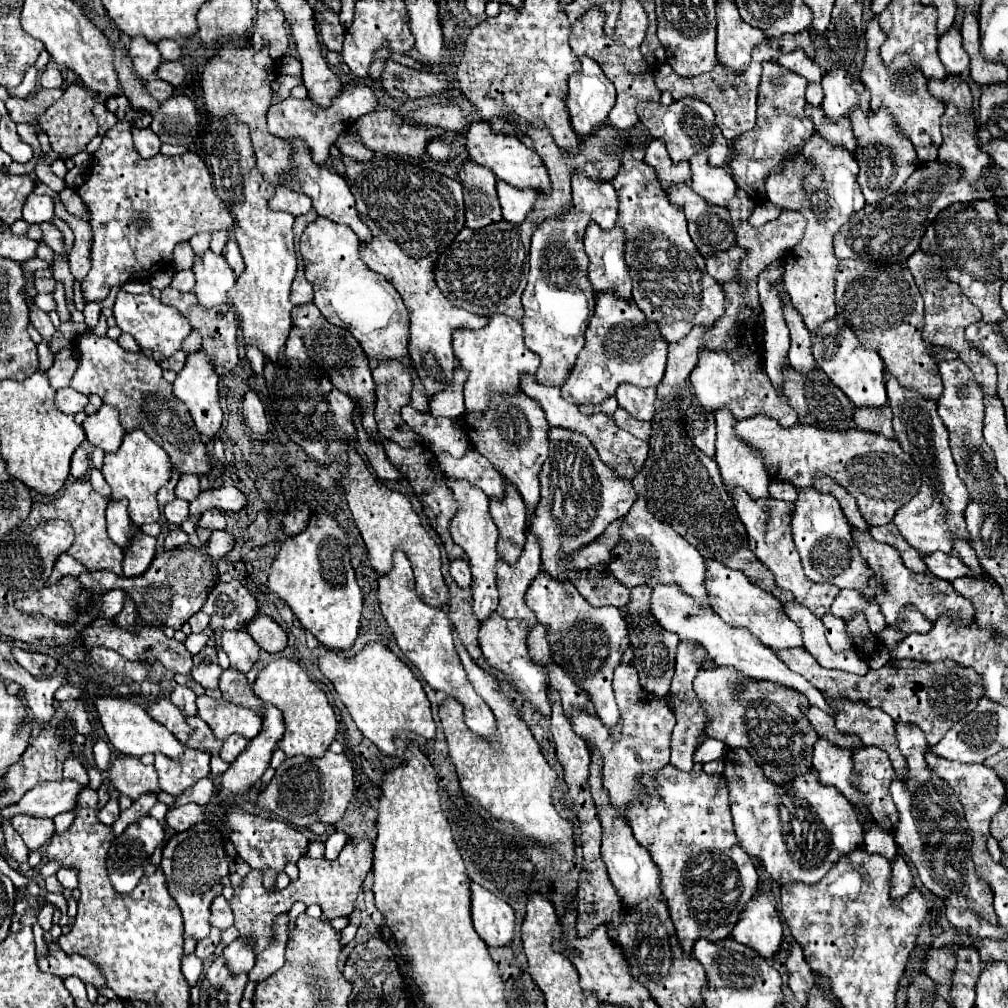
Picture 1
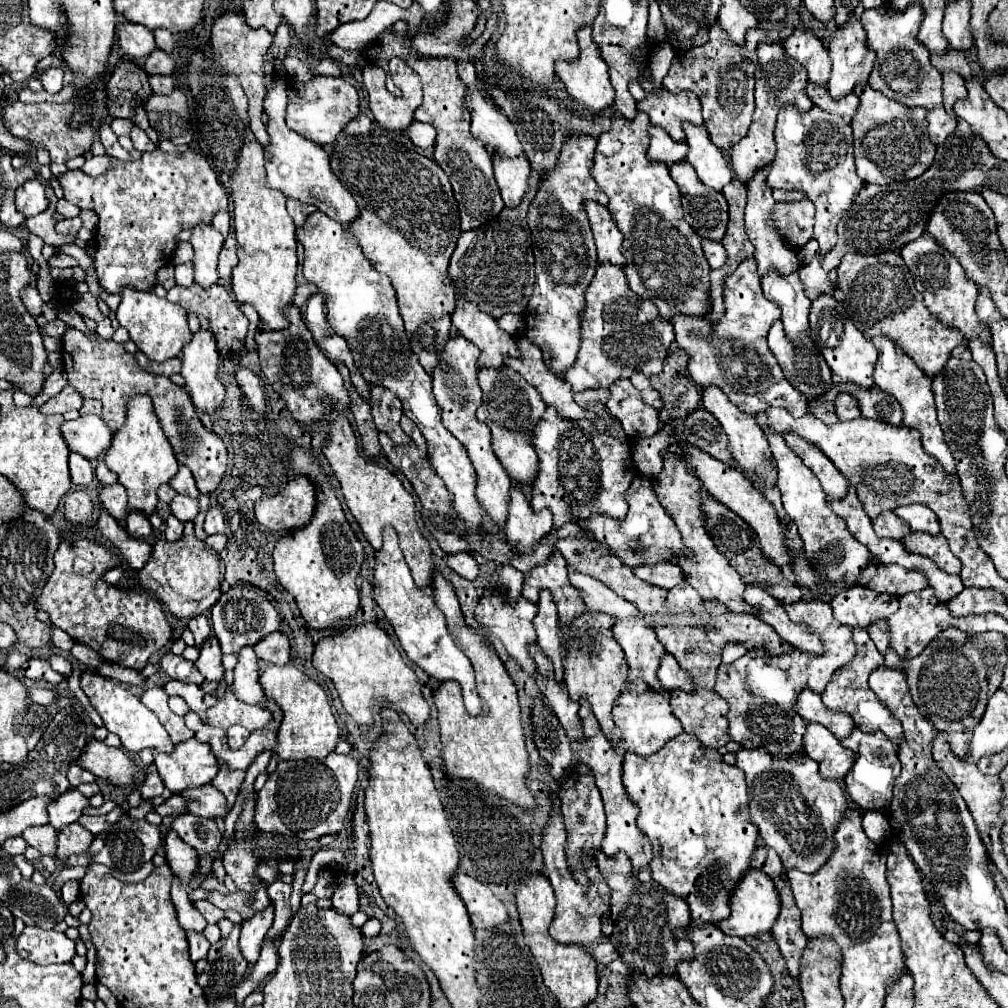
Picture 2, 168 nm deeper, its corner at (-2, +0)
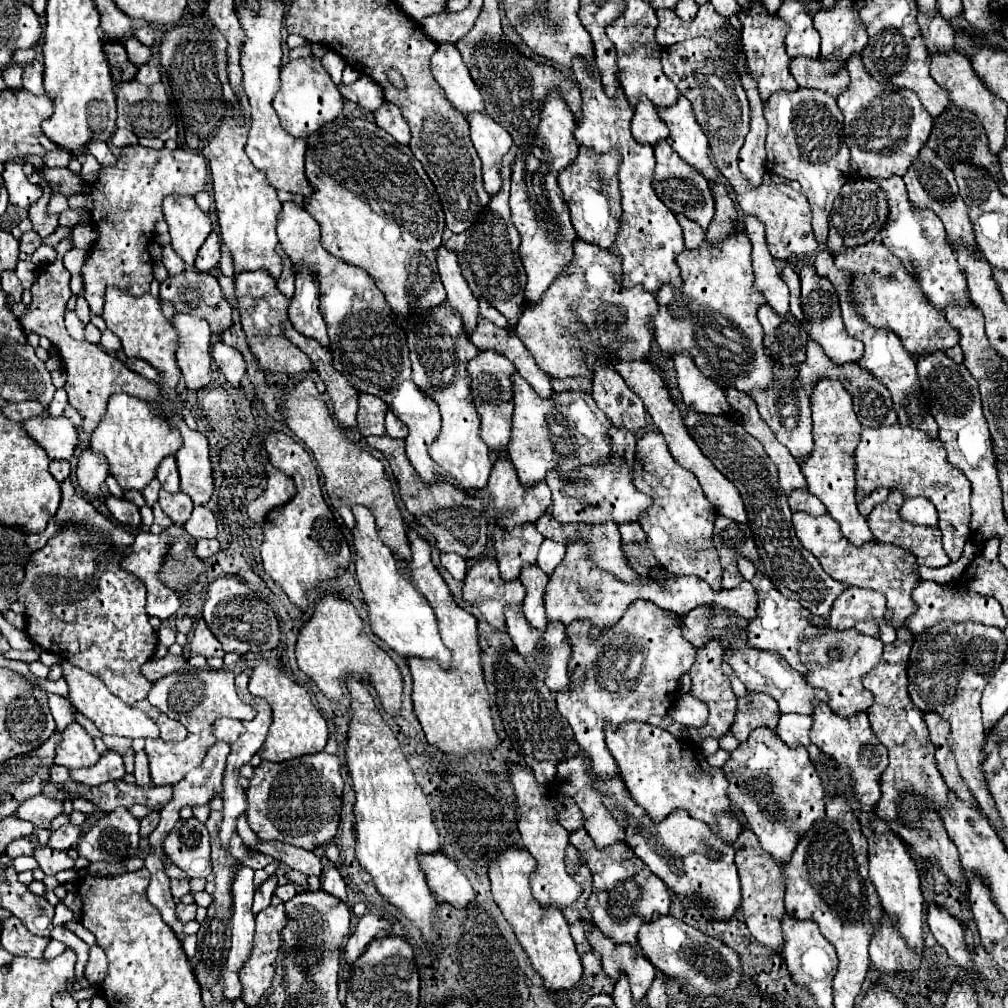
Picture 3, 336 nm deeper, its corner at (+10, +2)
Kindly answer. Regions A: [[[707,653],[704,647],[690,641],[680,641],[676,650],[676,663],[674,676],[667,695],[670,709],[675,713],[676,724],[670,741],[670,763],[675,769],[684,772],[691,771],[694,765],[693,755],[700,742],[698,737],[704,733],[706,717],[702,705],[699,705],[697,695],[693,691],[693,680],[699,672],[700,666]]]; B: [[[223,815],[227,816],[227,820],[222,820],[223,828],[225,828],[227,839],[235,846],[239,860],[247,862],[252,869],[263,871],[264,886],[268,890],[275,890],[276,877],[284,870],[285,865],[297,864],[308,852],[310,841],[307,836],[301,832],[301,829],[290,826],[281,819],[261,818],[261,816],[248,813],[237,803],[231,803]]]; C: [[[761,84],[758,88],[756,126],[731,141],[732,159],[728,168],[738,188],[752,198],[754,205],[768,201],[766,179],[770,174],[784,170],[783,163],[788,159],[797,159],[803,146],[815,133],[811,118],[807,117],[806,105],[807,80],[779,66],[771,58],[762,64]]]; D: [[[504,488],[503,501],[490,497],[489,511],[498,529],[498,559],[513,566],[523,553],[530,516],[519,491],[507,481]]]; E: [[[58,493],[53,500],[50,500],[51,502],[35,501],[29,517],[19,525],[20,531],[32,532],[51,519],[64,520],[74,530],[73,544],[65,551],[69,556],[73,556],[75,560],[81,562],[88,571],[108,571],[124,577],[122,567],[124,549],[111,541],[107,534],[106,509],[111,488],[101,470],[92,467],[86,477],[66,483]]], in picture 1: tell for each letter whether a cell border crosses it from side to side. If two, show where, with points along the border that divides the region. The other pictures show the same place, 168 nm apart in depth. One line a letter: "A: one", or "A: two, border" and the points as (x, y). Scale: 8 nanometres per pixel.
A: one
B: one
C: one
D: one
E: two, border (87, 476), (92, 486), (108, 498)

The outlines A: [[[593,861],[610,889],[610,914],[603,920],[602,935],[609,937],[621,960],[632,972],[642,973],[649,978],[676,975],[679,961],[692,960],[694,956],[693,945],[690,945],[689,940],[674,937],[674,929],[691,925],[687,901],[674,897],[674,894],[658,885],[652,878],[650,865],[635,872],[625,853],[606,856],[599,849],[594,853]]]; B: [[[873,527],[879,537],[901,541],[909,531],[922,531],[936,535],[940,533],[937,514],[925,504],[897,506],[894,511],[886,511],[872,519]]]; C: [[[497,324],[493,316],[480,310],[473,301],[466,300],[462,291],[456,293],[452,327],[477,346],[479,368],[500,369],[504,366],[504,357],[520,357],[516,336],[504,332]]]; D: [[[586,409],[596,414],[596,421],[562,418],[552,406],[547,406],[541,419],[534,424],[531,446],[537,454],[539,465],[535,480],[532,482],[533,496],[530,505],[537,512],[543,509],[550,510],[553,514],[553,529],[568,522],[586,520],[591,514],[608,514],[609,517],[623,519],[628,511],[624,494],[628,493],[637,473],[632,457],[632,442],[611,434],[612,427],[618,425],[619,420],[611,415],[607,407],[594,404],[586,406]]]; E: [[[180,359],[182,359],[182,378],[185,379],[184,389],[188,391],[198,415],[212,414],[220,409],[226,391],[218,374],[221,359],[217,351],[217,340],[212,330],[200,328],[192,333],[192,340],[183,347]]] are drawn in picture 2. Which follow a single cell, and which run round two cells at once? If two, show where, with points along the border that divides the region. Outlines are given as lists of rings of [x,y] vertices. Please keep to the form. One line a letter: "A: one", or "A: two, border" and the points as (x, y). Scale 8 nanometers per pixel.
A: one
B: two, border (894, 511), (903, 520), (911, 530)
C: one
D: one
E: one

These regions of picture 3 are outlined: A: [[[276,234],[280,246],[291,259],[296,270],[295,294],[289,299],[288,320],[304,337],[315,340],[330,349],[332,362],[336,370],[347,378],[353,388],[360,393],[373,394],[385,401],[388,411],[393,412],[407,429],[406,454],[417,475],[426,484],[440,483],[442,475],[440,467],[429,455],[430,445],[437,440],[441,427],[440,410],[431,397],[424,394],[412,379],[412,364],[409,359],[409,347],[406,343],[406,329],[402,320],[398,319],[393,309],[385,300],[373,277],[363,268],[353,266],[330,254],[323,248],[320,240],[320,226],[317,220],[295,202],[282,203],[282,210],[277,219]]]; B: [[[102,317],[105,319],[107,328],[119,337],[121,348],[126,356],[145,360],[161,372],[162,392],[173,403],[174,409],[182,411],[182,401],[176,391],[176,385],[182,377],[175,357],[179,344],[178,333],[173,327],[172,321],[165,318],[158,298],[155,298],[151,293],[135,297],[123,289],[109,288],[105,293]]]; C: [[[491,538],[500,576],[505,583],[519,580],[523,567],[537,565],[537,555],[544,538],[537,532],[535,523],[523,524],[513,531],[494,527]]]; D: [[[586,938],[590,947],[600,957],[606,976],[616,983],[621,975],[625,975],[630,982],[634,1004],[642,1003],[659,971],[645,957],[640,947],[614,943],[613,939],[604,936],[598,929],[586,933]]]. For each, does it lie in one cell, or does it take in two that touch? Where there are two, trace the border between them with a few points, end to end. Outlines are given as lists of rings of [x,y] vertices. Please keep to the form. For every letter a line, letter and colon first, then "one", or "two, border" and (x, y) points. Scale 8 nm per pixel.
A: two, border (296, 270), (300, 266), (304, 266), (317, 280), (318, 309), (326, 327), (329, 347)
B: one
C: one
D: one

